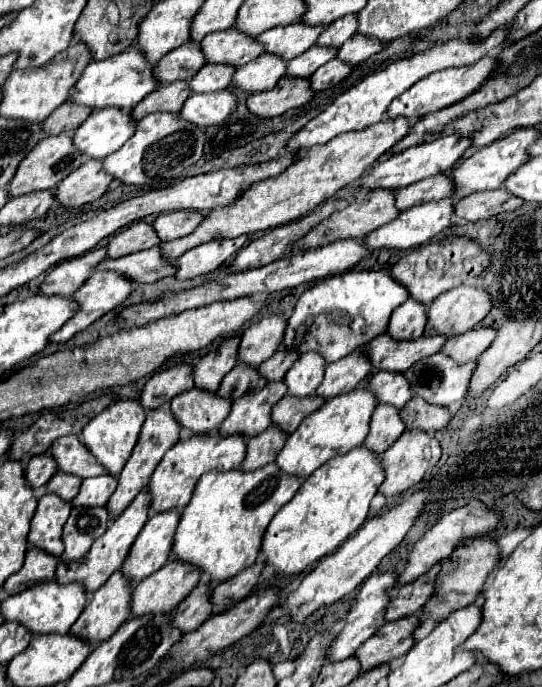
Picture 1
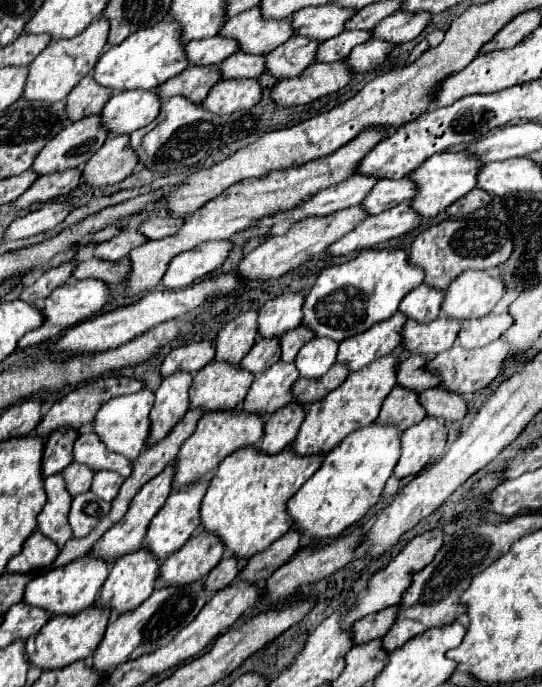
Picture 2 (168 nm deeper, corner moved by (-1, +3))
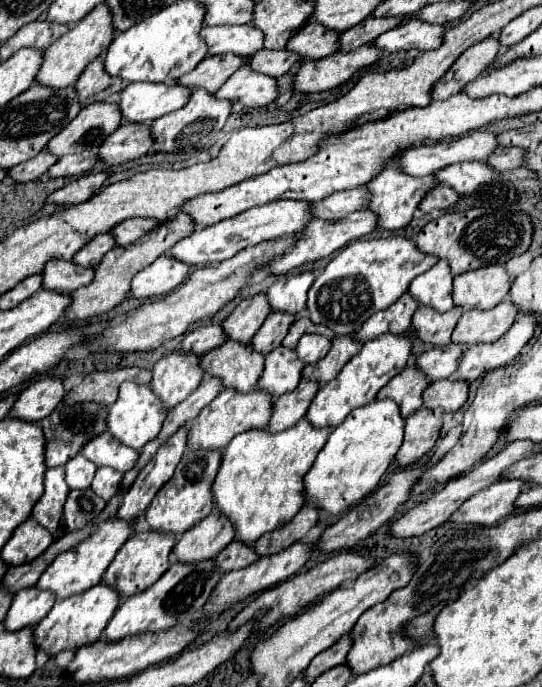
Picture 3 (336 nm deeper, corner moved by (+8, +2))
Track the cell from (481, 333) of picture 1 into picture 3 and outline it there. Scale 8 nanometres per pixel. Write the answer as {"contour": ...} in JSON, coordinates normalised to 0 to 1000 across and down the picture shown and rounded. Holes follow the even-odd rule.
{"contour":[[[939,435],[924,438],[924,444],[899,453],[865,450],[851,459],[836,482],[836,499],[876,502],[913,496],[935,485],[939,473],[946,473],[954,459],[958,450],[950,450],[950,444]]]}

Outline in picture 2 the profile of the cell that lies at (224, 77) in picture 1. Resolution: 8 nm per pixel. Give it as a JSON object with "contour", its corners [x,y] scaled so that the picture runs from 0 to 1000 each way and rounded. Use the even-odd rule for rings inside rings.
{"contour":[[[432,76],[417,87],[410,87],[402,93],[402,99],[410,99],[410,116],[472,114],[472,111],[480,111],[487,105],[487,82]]]}

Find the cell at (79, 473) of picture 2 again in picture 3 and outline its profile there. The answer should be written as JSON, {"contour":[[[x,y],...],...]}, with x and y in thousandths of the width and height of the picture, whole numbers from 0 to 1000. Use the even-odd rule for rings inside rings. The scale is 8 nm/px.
{"contour":[[[142,662],[142,665],[135,665],[135,668],[120,677],[120,683],[124,683],[124,694],[120,694],[120,697],[124,697],[124,706],[127,706],[131,712],[161,712],[161,709],[168,706],[172,694],[175,694],[179,677],[164,674],[157,665]]]}

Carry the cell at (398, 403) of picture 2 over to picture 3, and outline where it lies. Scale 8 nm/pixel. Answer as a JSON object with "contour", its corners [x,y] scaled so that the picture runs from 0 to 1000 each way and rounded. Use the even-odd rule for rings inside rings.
{"contour":[[[758,525],[732,549],[725,549],[725,555],[718,555],[718,560],[710,560],[710,566],[703,566],[696,578],[725,581],[736,590],[744,610],[751,610],[762,598],[777,595],[777,572],[792,557],[795,555],[784,552],[784,546]]]}

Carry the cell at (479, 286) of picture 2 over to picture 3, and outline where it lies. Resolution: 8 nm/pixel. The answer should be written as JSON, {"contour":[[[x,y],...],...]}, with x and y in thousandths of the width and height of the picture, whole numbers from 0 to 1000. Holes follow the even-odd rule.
{"contour":[[[902,386],[851,397],[836,406],[836,438],[862,450],[910,450],[943,421],[932,386]]]}

